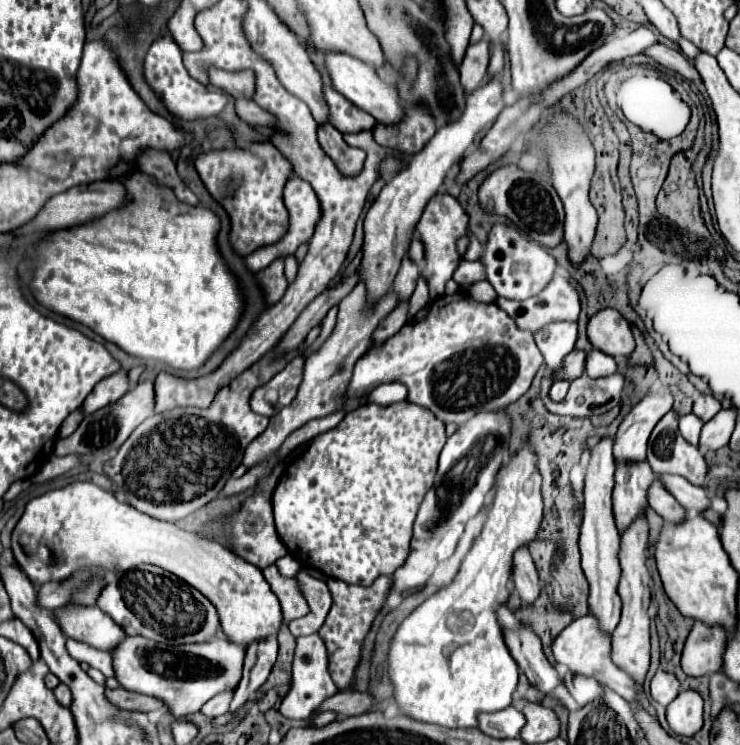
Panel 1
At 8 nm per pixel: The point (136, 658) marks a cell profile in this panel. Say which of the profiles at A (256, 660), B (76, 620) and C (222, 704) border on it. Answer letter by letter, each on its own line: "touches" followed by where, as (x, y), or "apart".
A: touches (242, 669)
B: touches (119, 644)
C: touches (214, 696)

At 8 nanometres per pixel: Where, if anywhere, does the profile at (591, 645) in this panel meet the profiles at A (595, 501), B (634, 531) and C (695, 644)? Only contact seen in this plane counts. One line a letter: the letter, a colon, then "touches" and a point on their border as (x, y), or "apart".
A: touches (598, 626)
B: touches (619, 667)
C: apart

